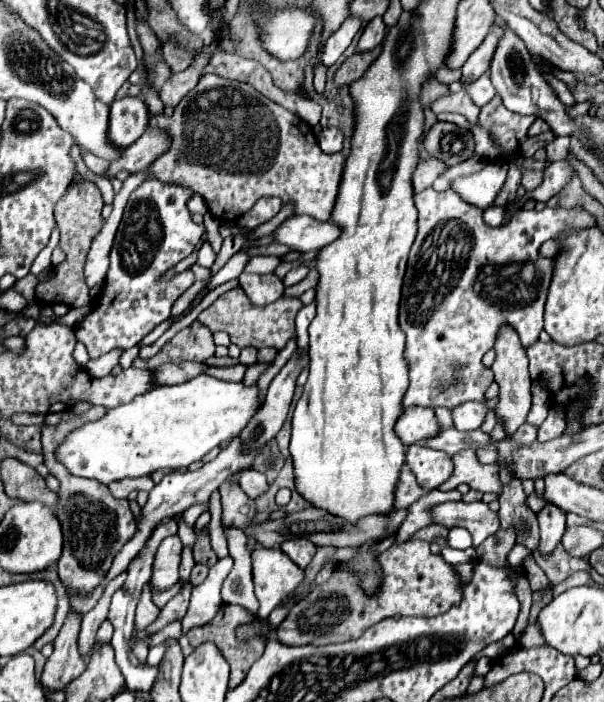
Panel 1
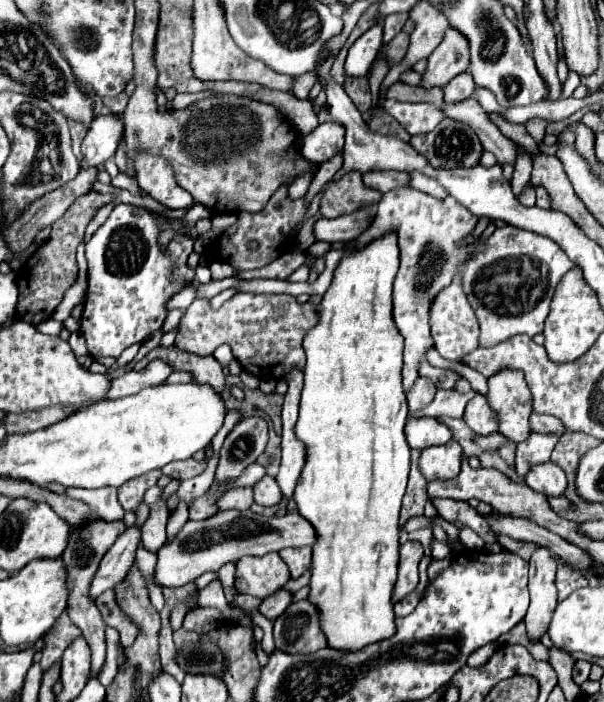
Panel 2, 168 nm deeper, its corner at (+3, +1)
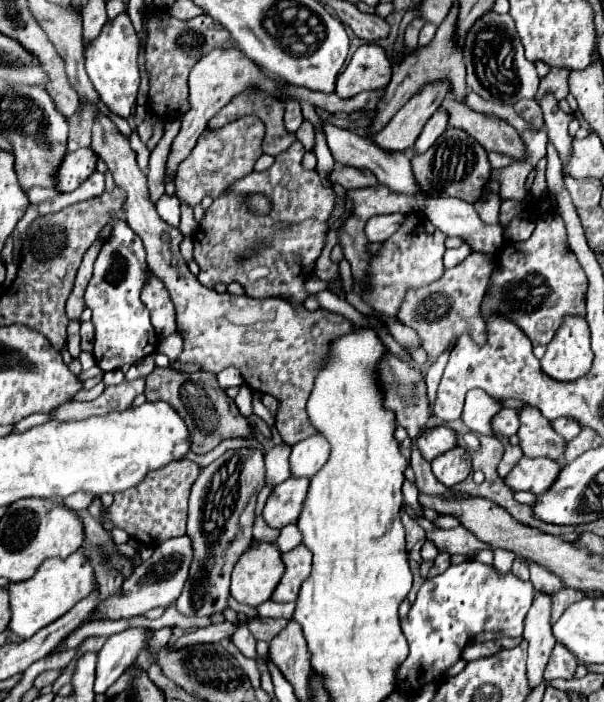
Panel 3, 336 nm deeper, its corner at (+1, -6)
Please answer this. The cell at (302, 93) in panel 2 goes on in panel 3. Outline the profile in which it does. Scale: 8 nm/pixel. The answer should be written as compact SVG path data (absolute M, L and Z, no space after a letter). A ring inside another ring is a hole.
M287 101L285 105L285 129L289 133L295 133L299 129L299 125L303 123L303 115L301 115L301 107L297 101Z

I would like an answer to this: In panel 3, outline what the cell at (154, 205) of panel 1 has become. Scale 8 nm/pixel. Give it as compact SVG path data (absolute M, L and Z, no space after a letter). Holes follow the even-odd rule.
M115 219L115 233L101 249L95 271L85 291L85 303L93 311L95 323L95 361L103 373L119 369L123 363L135 363L159 345L159 337L151 325L149 311L141 303L141 289L147 279L145 247L125 221Z

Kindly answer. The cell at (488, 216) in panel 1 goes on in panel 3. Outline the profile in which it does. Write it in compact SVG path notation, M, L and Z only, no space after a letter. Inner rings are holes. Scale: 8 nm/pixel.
M461 245L461 247L455 247L455 249L447 249L447 251L445 251L445 257L443 257L443 263L445 263L445 267L449 269L449 267L459 265L467 255L469 255L467 245Z

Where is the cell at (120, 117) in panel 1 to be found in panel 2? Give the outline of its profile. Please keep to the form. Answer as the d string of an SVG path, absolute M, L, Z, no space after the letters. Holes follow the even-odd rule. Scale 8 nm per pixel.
M99 114L83 140L83 164L81 168L101 166L111 156L115 156L125 134L125 124L119 114Z

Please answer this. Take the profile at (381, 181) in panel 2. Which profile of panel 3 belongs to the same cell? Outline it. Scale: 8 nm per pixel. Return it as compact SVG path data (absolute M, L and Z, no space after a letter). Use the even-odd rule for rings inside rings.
M333 165L333 169L329 171L329 181L331 183L339 183L345 191L349 191L349 189L361 189L361 187L375 185L377 177L371 171L367 171L367 169Z

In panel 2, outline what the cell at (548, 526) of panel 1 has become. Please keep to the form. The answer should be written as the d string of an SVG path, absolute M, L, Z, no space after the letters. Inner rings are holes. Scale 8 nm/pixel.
M539 546L529 560L529 594L531 604L525 614L525 624L531 640L539 640L547 632L549 618L557 606L555 570L557 558L543 546Z

